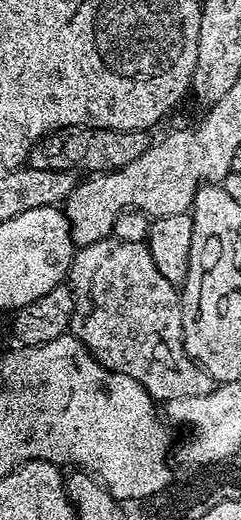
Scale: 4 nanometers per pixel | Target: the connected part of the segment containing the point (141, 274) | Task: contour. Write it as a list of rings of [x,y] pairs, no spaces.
[[[109,237],[79,248],[72,256],[72,268],[68,270],[67,286],[72,288],[74,313],[71,334],[89,350],[106,369],[114,373],[126,373],[134,377],[138,385],[150,393],[153,400],[167,401],[182,397],[202,397],[212,392],[214,381],[186,353],[180,292],[154,265],[147,242],[135,243],[132,239]]]

